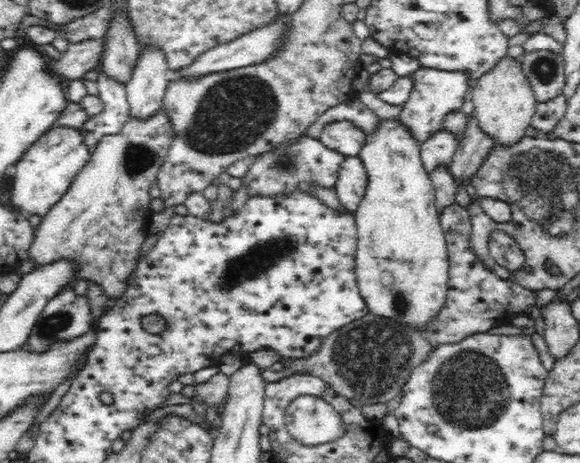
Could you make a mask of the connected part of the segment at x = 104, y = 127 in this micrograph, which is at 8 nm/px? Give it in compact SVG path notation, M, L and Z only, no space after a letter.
M102 70L98 71L99 76L96 80L98 96L104 107L98 115L90 116L80 128L90 153L94 151L95 145L102 137L106 134L117 134L130 119L125 85L108 78Z

